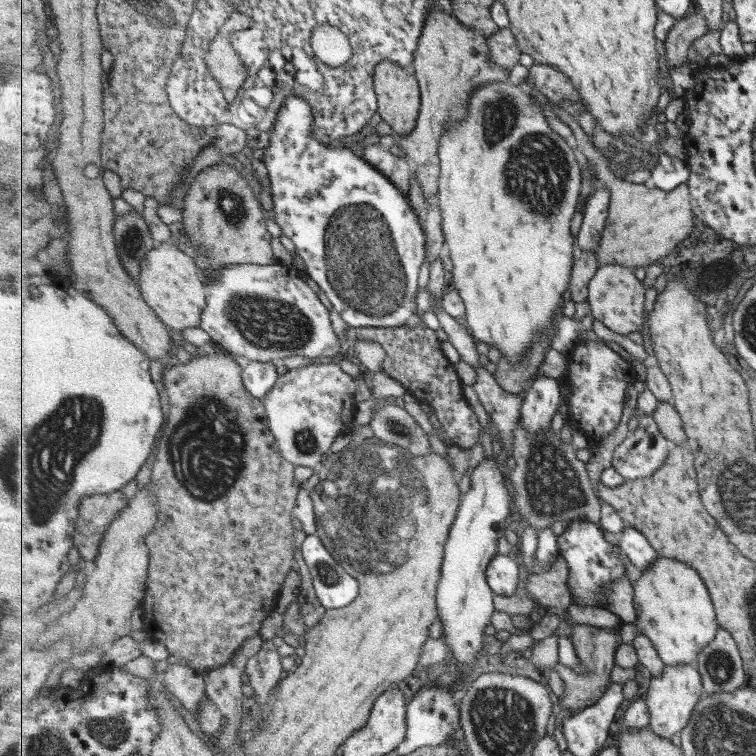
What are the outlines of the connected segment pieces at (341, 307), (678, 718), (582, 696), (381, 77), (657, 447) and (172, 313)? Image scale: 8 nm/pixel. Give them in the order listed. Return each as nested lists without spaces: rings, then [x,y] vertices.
[[[289,96],[279,108],[279,111],[277,111],[276,126],[269,132],[271,144],[258,154],[268,170],[271,182],[273,218],[282,229],[283,235],[288,237],[295,245],[296,252],[306,266],[307,274],[324,290],[324,294],[331,302],[332,308],[341,314],[343,320],[352,329],[358,329],[359,327],[393,328],[409,325],[414,322],[416,317],[417,292],[420,291],[419,272],[421,272],[421,266],[426,262],[427,257],[427,235],[426,230],[423,230],[419,213],[414,206],[411,206],[410,197],[403,192],[403,189],[397,186],[386,174],[383,174],[383,171],[375,168],[363,156],[357,156],[349,148],[331,147],[315,139],[313,135],[314,120],[315,114],[312,106],[309,106],[303,98]]]
[[[696,664],[669,666],[666,665],[660,677],[652,678],[647,691],[647,702],[650,708],[650,727],[661,738],[673,738],[681,734],[690,722],[698,706],[698,702],[705,696],[702,674]]]
[[[621,623],[613,628],[592,627],[589,625],[578,625],[575,627],[575,624],[572,625],[574,629],[570,640],[573,643],[577,658],[579,658],[581,664],[588,670],[588,673],[577,675],[573,670],[565,667],[565,665],[561,665],[559,662],[550,668],[558,672],[561,680],[564,680],[567,685],[567,692],[564,694],[564,698],[560,700],[559,705],[561,709],[571,709],[572,714],[570,716],[593,706],[605,694],[605,690],[607,690],[610,684],[611,671],[616,665],[615,652],[617,652],[618,646],[622,643],[623,629]]]
[[[393,61],[380,62],[375,69],[374,89],[378,95],[377,110],[382,120],[400,135],[410,133],[418,125],[422,109],[422,91],[416,73]]]
[[[654,415],[641,417],[637,430],[629,432],[627,438],[615,449],[613,467],[626,482],[651,478],[667,462],[671,447],[671,441],[661,432]]]
[[[169,242],[157,244],[141,261],[141,274],[137,281],[142,295],[158,317],[172,330],[181,331],[202,324],[208,293],[197,265],[196,257],[187,256]]]

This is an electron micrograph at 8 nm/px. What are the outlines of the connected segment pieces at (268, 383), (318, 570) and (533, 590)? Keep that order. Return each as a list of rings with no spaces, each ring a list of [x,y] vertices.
[[[250,361],[244,364],[242,379],[252,395],[261,399],[276,385],[280,377],[273,362]]]
[[[305,535],[301,551],[313,577],[315,594],[325,609],[343,608],[357,598],[358,579],[343,570],[319,536]]]
[[[558,555],[549,571],[528,575],[524,588],[545,611],[556,614],[560,619],[566,619],[566,612],[571,605],[568,601],[568,597],[571,596],[569,577],[569,563],[563,555]]]

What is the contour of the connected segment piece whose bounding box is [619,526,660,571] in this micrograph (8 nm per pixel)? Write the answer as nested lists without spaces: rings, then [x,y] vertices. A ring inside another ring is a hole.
[[[632,526],[625,528],[619,547],[641,571],[650,567],[660,556],[649,540]]]

